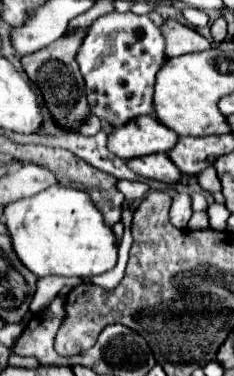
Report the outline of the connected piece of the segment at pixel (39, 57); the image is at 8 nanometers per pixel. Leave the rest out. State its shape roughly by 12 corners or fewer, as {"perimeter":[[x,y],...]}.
{"perimeter":[[86,29],[24,55],[62,127],[90,115],[74,59]]}

